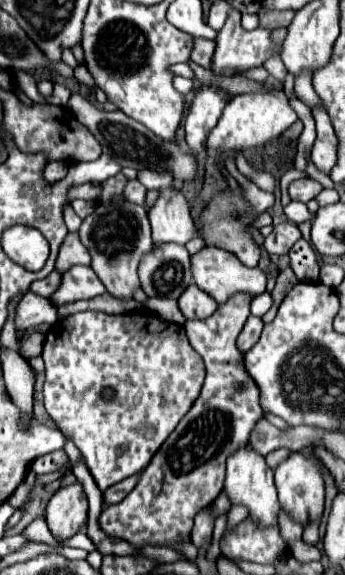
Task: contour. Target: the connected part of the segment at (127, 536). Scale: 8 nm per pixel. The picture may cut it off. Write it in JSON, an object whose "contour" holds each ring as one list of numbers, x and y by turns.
{"contour":[[237,295,233,303,219,307,209,319,185,323,189,343,203,357,207,367,201,395,161,445,149,467,143,469,135,489,121,503,103,509,99,527,109,537,129,541,137,549,159,545,171,547,183,555,179,545,191,541,195,515,211,505,223,491,227,455,249,441,253,427,263,417,259,389,247,375,243,355,235,345,235,339,249,317,249,303,251,299,245,299,245,295]]}

